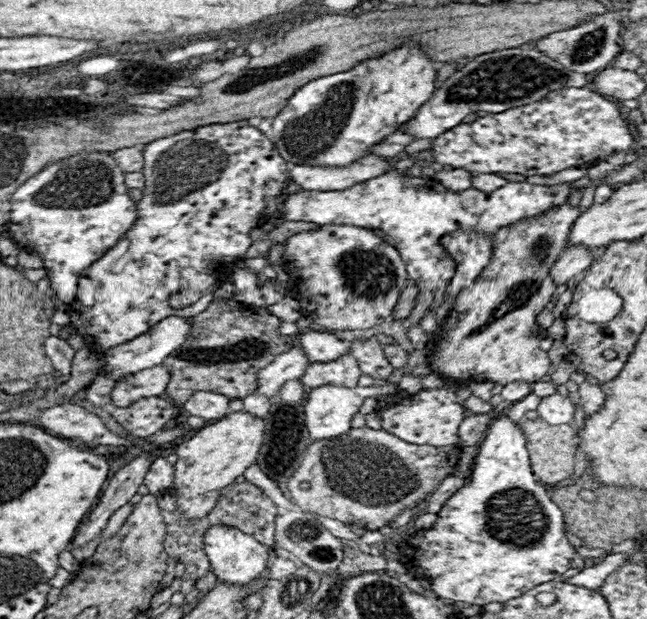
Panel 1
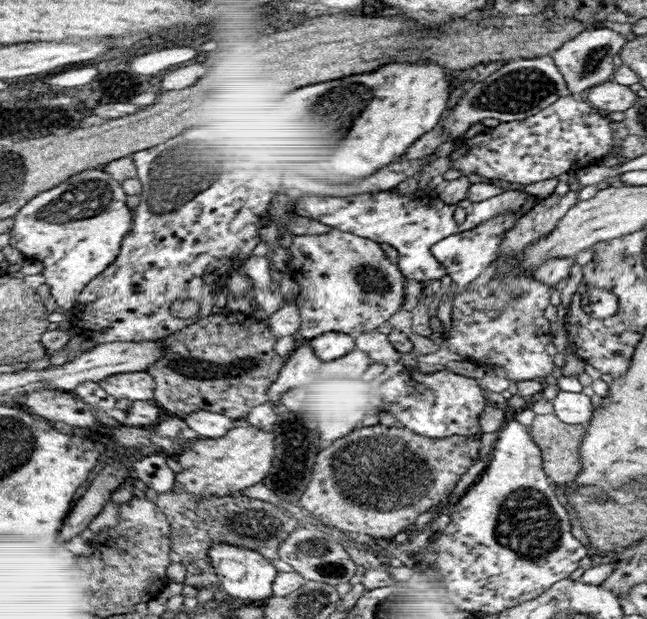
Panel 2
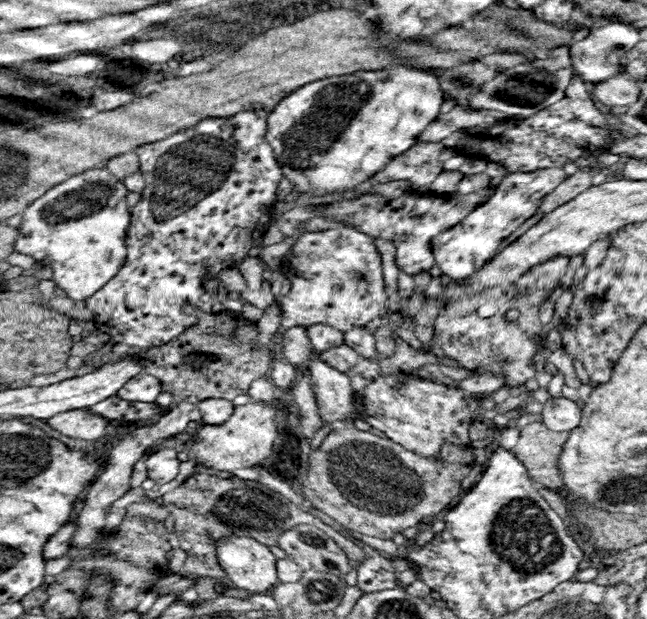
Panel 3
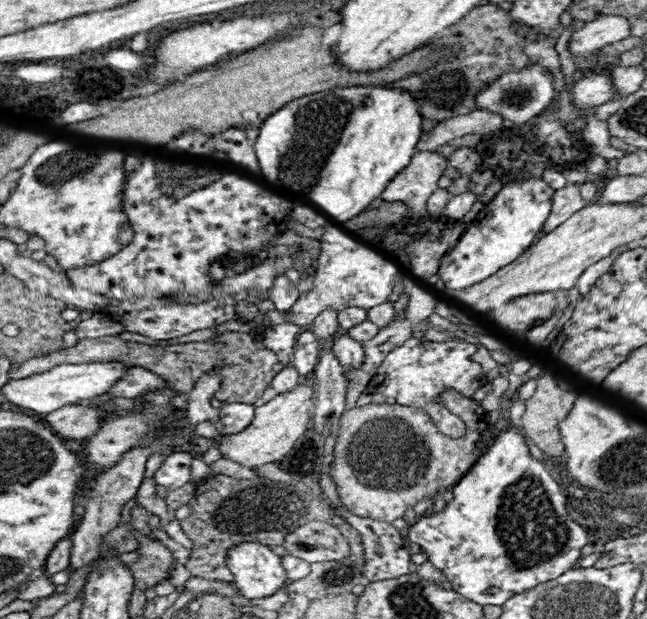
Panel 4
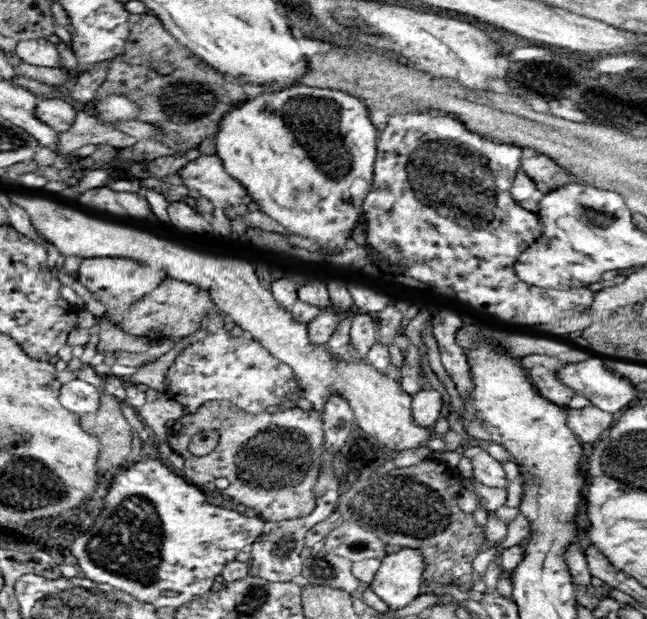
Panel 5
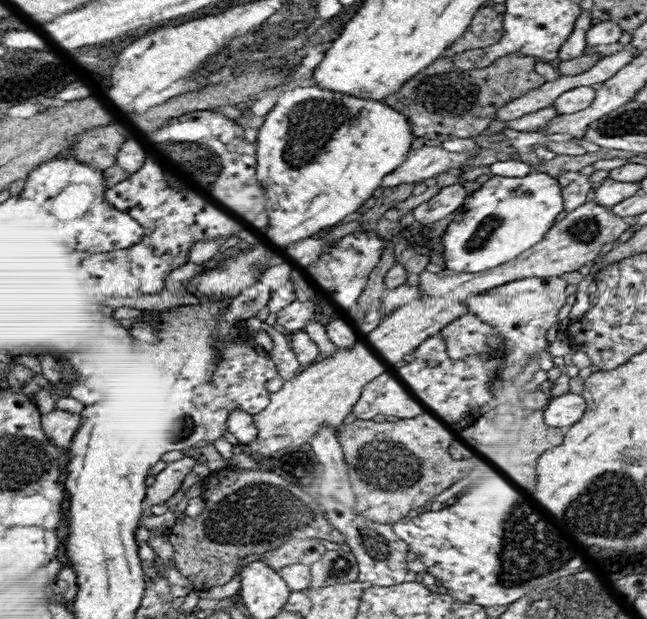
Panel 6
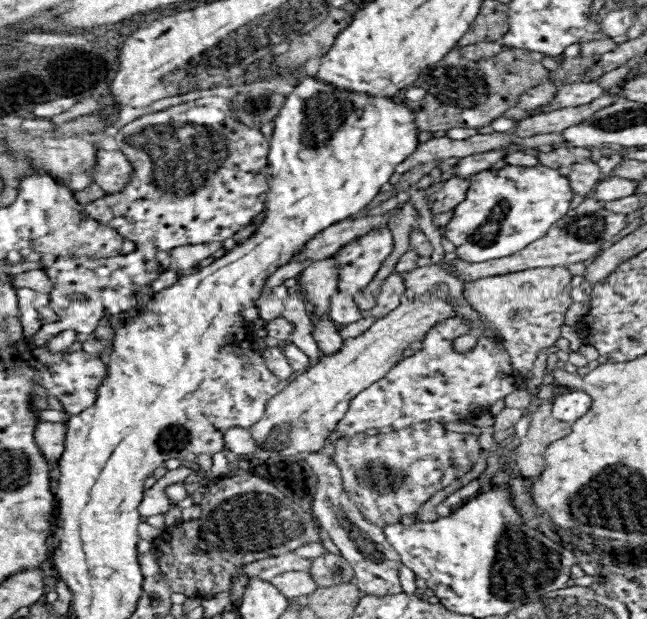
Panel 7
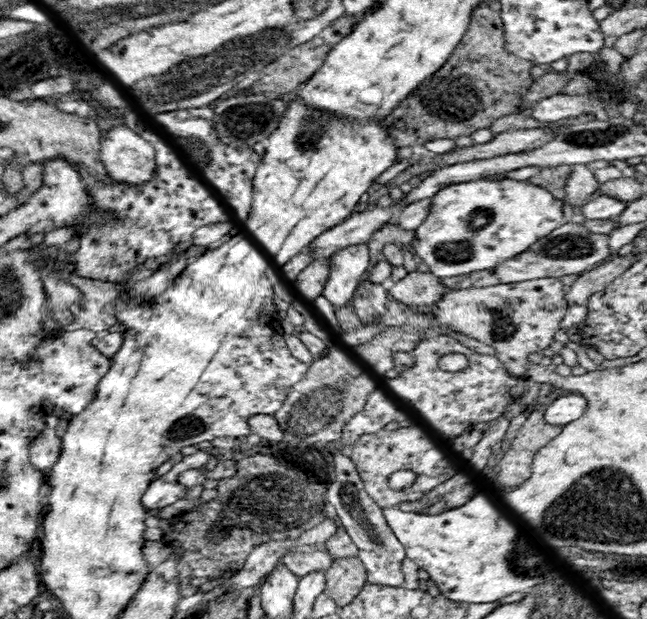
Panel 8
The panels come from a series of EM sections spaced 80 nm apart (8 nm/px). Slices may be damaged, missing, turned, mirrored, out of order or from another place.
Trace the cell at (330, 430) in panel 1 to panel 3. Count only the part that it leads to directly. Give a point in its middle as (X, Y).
(332, 392)

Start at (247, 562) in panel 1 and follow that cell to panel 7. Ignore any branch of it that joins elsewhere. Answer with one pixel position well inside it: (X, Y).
(261, 604)

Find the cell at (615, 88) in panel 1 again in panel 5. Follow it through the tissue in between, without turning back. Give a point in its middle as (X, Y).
(59, 116)

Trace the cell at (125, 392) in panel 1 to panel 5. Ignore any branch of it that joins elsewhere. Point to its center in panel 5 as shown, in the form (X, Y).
(542, 372)

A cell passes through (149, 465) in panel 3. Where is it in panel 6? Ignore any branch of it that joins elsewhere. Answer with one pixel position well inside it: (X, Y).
(166, 484)

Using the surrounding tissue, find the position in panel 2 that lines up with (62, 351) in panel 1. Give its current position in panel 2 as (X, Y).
(54, 343)

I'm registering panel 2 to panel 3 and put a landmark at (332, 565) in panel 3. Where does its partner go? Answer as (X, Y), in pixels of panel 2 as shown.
(331, 572)

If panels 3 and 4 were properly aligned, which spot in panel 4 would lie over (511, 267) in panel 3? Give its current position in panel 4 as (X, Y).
(503, 293)

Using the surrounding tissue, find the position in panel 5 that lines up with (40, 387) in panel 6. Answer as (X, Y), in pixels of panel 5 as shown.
(617, 387)

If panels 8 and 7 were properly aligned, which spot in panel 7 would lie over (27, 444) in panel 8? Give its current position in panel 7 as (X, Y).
(30, 439)

